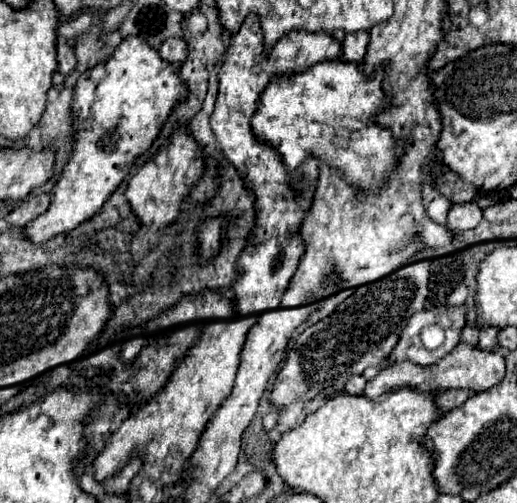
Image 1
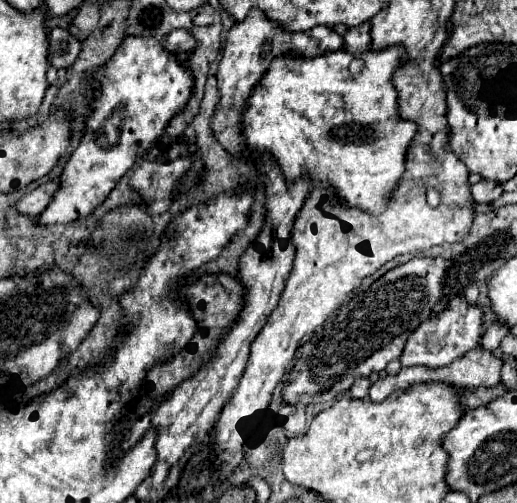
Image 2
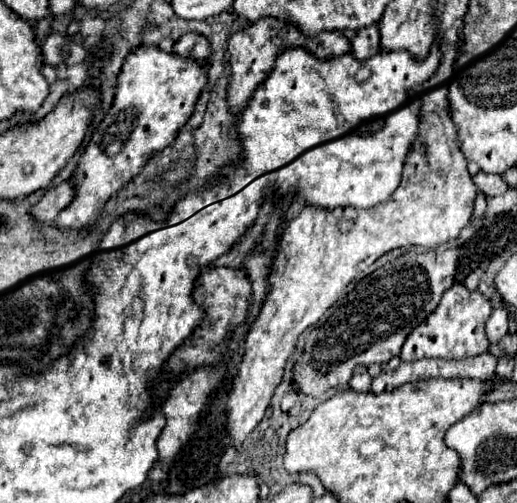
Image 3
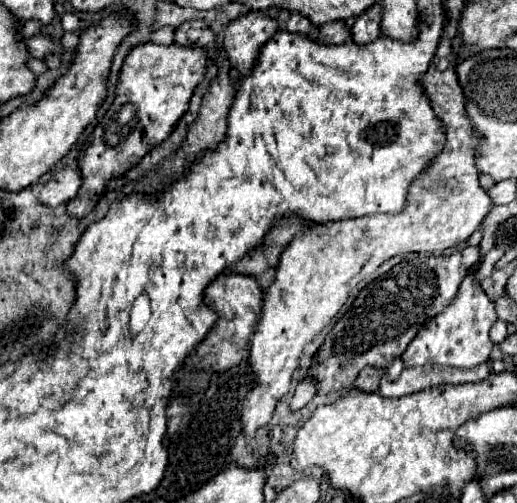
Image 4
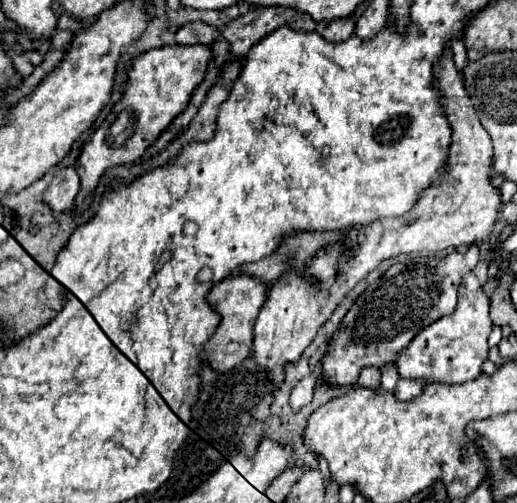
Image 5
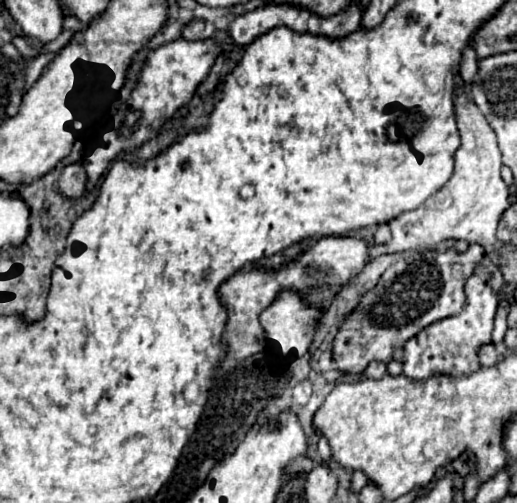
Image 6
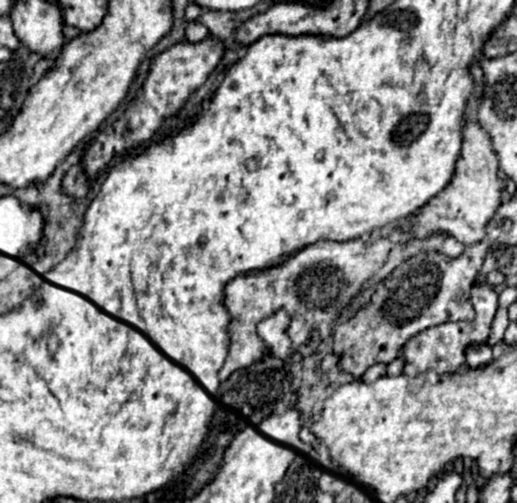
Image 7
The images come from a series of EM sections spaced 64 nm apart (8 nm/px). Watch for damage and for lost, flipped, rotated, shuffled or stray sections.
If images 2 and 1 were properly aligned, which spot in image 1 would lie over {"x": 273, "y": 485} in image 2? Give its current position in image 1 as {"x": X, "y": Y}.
{"x": 271, "y": 479}

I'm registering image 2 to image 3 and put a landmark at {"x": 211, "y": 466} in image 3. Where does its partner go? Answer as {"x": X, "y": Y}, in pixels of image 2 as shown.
{"x": 212, "y": 468}

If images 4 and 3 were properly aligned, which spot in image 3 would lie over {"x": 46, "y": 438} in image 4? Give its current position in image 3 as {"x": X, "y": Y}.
{"x": 42, "y": 431}

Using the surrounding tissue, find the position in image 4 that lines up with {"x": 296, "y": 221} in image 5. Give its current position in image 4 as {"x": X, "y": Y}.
{"x": 297, "y": 219}

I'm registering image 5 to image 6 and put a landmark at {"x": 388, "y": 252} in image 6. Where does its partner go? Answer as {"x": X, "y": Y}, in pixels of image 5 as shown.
{"x": 386, "y": 255}

